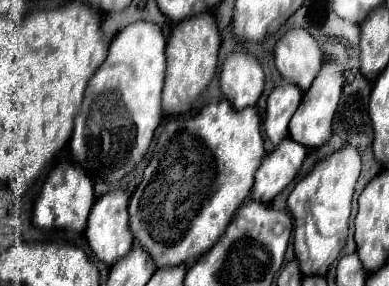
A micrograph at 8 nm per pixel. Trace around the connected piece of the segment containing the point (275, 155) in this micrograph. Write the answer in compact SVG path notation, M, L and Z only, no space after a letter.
M290 137L282 141L270 155L264 157L260 169L256 171L252 199L272 203L272 199L296 177L304 157L306 157L304 145L298 145Z

